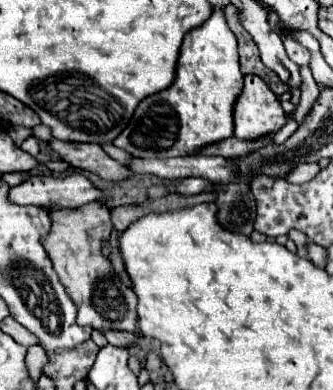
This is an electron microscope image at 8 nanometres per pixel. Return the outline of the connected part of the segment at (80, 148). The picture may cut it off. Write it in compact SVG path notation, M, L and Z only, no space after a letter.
M52 138L48 146L60 154L62 160L72 164L74 168L86 168L90 172L100 174L104 180L120 182L130 176L130 170L116 160L112 160L102 146L98 144L84 144L84 142L62 142Z

